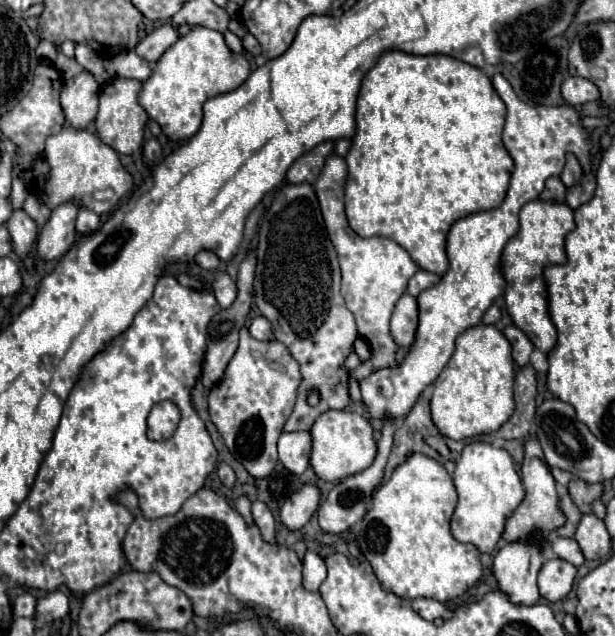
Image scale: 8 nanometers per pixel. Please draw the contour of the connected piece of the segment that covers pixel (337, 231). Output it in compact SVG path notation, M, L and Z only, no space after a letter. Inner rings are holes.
M329 155L329 159L325 161L325 167L313 187L315 187L317 199L319 199L319 207L321 207L321 215L325 219L329 239L335 245L335 251L339 257L339 265L341 265L341 273L343 273L341 295L347 303L347 309L355 315L359 337L365 339L371 347L370 359L350 373L350 376L360 382L379 367L395 365L393 357L395 357L397 347L395 347L391 333L389 333L389 317L393 313L397 299L405 293L409 277L419 267L411 261L409 253L401 245L397 245L395 241L391 241L387 237L363 239L349 227L349 223L345 219L345 211L343 211L345 177L347 177L347 165L345 165L343 157Z

